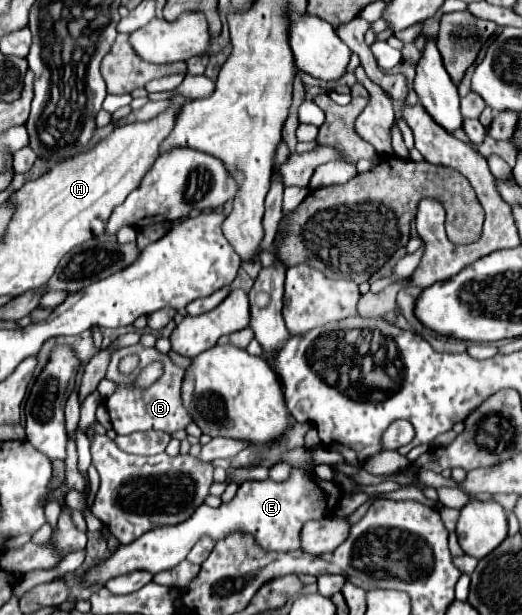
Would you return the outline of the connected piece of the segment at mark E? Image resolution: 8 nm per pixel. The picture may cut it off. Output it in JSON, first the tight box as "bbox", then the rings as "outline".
{"bbox":[85,471,339,585],"outline":[[[293,471],[293,477],[285,483],[275,483],[271,479],[265,481],[245,481],[239,485],[237,495],[221,503],[221,507],[211,509],[209,505],[199,505],[195,513],[177,525],[169,527],[157,527],[153,531],[147,531],[139,539],[135,539],[131,545],[119,545],[117,551],[101,561],[97,567],[93,567],[85,575],[85,585],[95,585],[95,583],[105,583],[111,577],[117,577],[119,573],[129,573],[135,569],[147,569],[151,573],[167,571],[179,565],[191,547],[201,539],[201,537],[211,537],[211,539],[223,539],[231,533],[243,533],[243,535],[253,535],[255,543],[263,551],[297,551],[299,549],[299,529],[311,521],[311,519],[323,519],[327,517],[335,505],[339,503],[339,487],[329,481],[321,481],[321,487],[317,483],[317,477],[313,473],[303,473],[303,471]]]}

